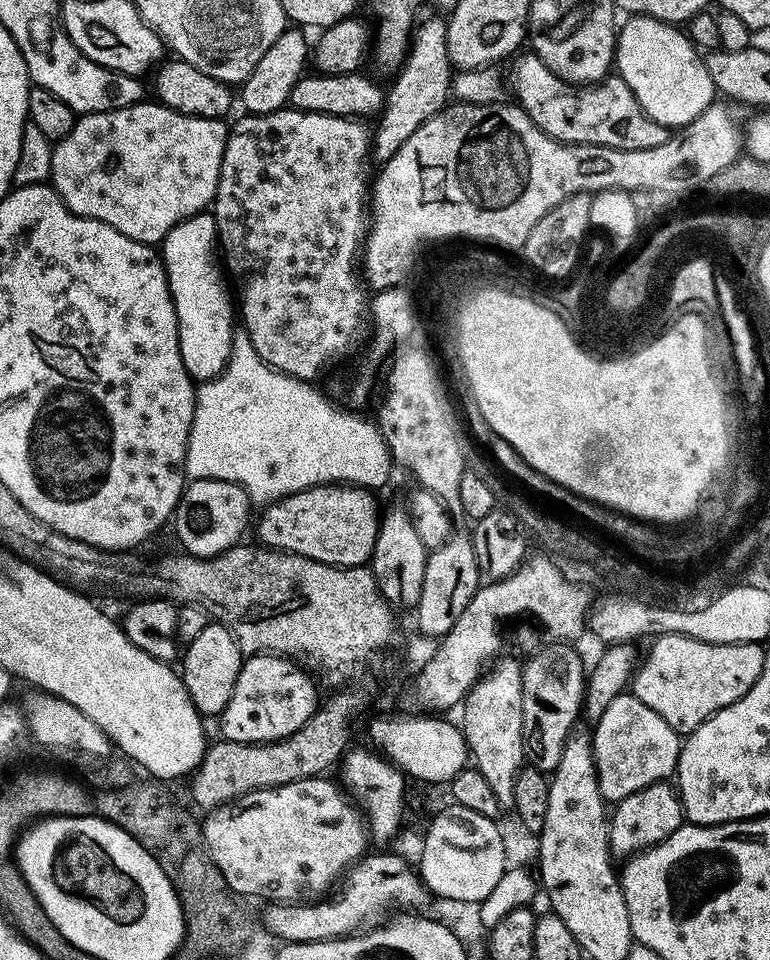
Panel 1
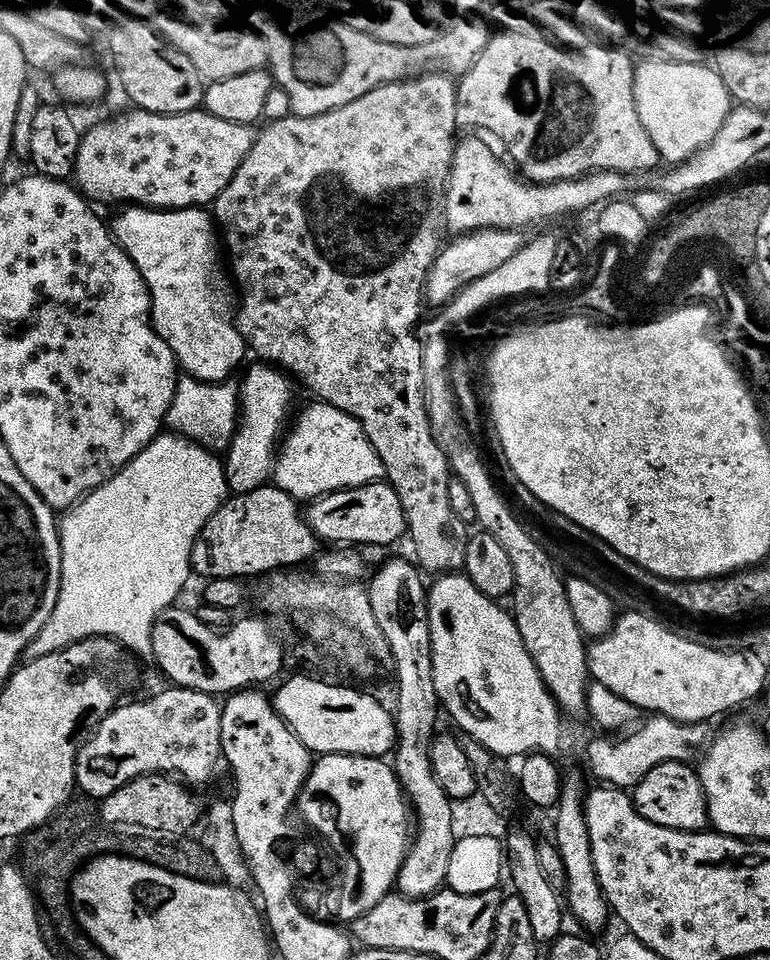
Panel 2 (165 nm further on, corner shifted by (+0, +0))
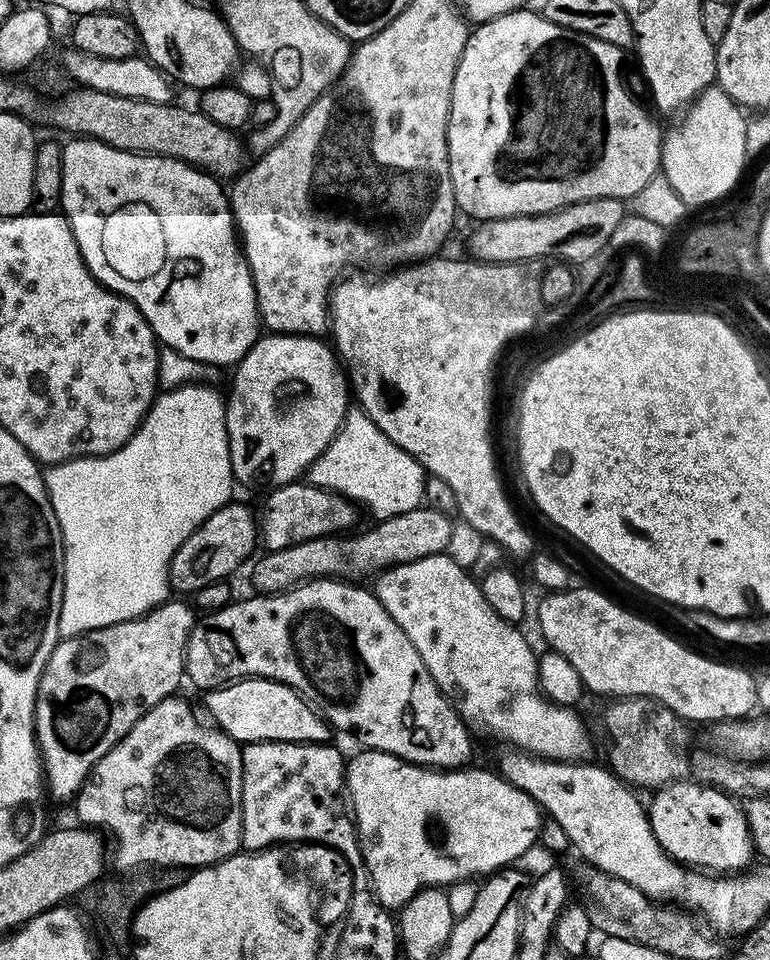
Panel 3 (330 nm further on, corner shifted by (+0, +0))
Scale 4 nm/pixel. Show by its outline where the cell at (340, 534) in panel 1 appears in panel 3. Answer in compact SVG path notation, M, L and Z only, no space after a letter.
M229 502L223 504L174 554L174 558L168 567L168 586L173 593L195 594L202 586L210 586L210 582L228 580L231 572L258 548L258 516L251 512L244 504Z

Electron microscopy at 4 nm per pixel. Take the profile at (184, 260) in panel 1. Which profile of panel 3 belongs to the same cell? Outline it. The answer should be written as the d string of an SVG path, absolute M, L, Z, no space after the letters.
M88 137L69 141L61 147L60 208L92 276L131 301L165 347L217 368L238 364L259 339L261 322L253 276L238 243L232 210L221 183L183 160L120 151Z

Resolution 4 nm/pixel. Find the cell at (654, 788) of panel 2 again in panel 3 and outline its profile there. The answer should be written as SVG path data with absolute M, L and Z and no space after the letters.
M675 780L651 793L652 805L649 803L646 811L654 838L668 856L690 868L709 874L736 874L747 869L753 863L754 849L743 807L719 788L690 781Z

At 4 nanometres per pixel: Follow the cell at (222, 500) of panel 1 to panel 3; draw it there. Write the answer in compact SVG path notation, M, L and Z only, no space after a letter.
M264 334L235 365L236 373L232 376L232 393L226 396L226 426L228 427L228 445L230 446L230 462L232 463L232 475L237 481L244 484L268 484L272 488L280 488L283 484L295 484L307 473L308 468L330 446L330 442L340 431L344 424L344 417L350 411L350 380L338 359L337 353L331 347L324 345L323 339L315 336L281 336L279 334Z

